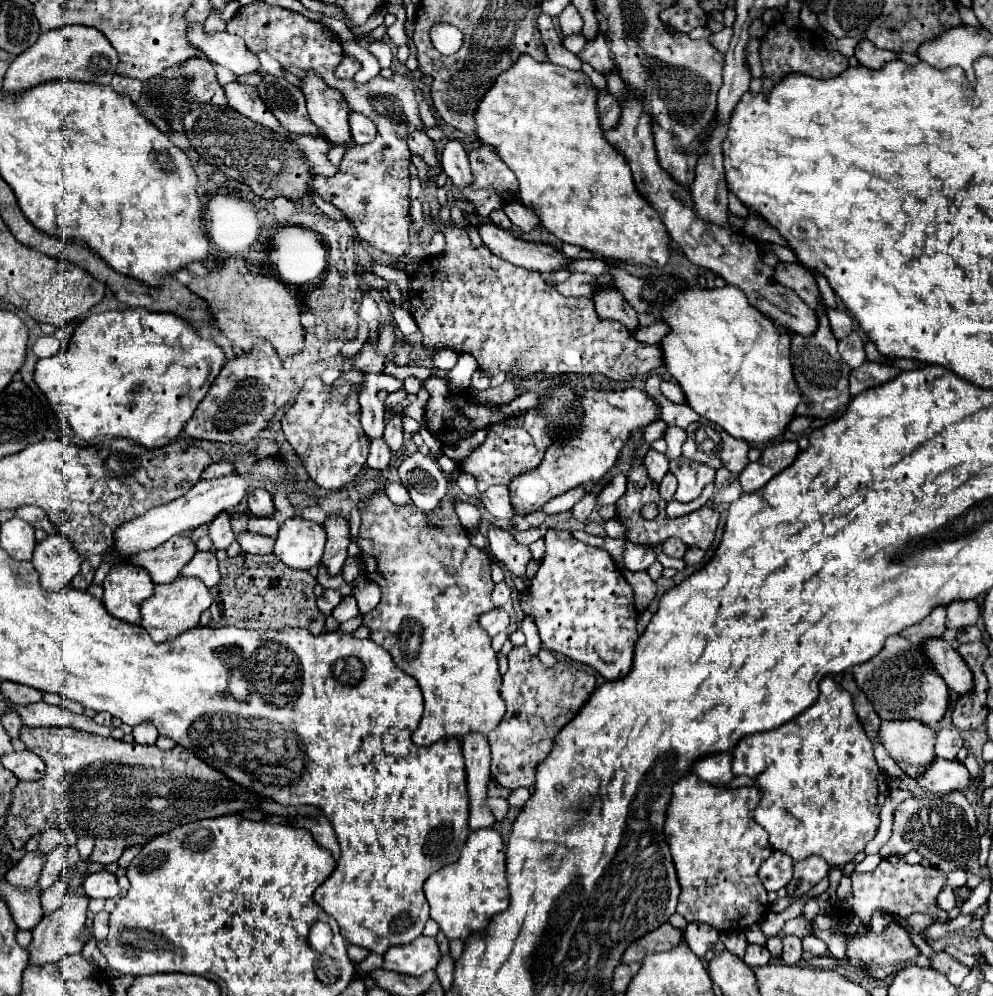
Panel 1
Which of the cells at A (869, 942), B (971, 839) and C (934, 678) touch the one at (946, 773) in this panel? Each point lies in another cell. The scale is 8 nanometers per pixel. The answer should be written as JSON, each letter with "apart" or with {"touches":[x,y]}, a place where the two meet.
{"A":"apart","B":{"touches":[948,792]},"C":"apart"}

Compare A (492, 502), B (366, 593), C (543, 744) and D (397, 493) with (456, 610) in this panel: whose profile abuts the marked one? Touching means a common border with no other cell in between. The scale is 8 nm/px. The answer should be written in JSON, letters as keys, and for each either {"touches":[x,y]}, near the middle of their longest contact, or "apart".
{"A":"apart","B":{"touches":[379,590]},"C":{"touches":[504,707]},"D":{"touches":[394,502]}}

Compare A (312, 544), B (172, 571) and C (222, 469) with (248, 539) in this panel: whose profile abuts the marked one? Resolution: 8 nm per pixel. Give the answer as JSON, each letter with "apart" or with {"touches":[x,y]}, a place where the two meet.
{"A":{"touches":[273,545]},"B":"apart","C":"apart"}

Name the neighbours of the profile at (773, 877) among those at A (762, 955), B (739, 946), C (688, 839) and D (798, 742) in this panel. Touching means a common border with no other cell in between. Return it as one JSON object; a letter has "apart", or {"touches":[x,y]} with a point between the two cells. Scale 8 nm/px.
{"A":"apart","B":"apart","C":{"touches":[759,869]},"D":{"touches":[785,853]}}

